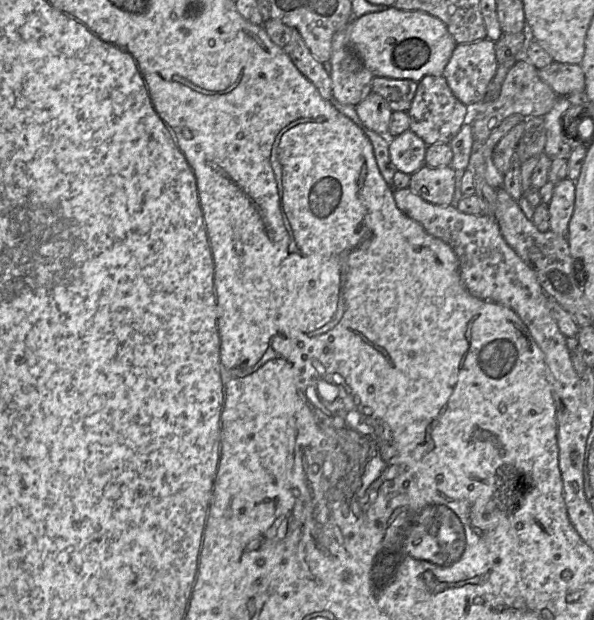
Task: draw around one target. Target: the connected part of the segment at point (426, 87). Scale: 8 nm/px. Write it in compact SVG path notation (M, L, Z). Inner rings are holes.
M430 75L418 82L407 113L410 118L409 129L429 146L435 143L449 143L466 123L468 110L467 106L454 96L443 76Z

